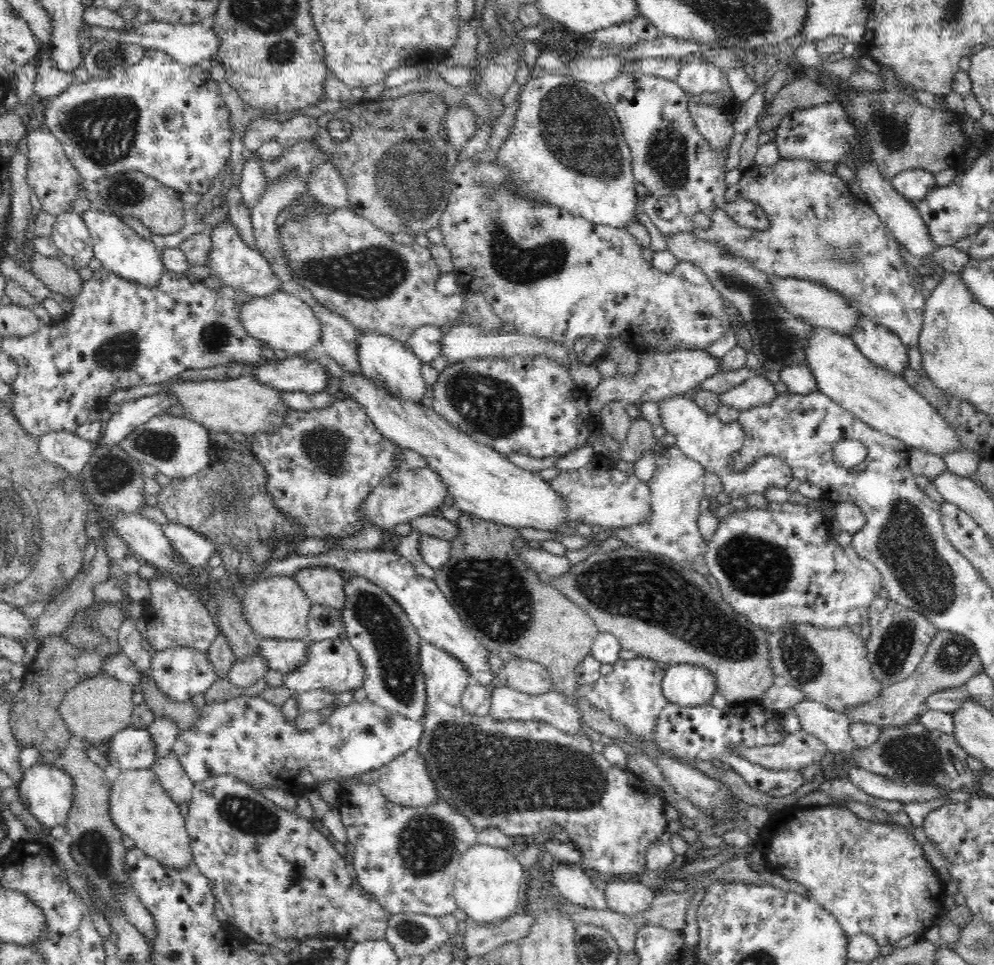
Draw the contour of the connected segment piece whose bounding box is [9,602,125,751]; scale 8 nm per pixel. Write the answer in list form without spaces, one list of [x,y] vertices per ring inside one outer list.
[[[96,603],[96,608],[90,607],[88,612],[91,615],[90,623],[93,624],[91,630],[99,630],[105,637],[105,642],[96,651],[80,651],[70,645],[63,635],[53,635],[42,640],[34,660],[25,668],[21,689],[15,694],[9,715],[11,731],[21,749],[24,746],[33,746],[40,750],[53,751],[68,747],[72,734],[58,712],[66,691],[100,673],[106,658],[123,653],[118,632],[125,620],[125,614],[120,605]]]

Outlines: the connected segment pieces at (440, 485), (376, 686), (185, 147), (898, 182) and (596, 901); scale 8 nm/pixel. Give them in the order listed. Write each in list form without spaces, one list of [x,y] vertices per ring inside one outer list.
[[[429,466],[422,468],[400,468],[378,484],[361,506],[361,521],[364,527],[379,526],[383,530],[393,530],[397,524],[411,522],[414,518],[426,515],[430,510],[439,508],[447,495],[446,485],[439,474]]]
[[[345,576],[346,606],[343,616],[345,636],[356,649],[365,675],[367,700],[385,710],[421,722],[426,714],[425,676],[421,671],[421,639],[405,611],[380,586],[366,578]]]
[[[145,49],[144,56],[140,62],[134,63],[132,66],[126,67],[126,70],[119,71],[114,76],[108,78],[89,78],[88,82],[78,84],[73,82],[67,90],[62,94],[58,94],[56,98],[52,98],[50,102],[42,102],[40,108],[43,119],[44,130],[50,132],[58,142],[61,142],[64,155],[68,157],[68,161],[74,165],[75,170],[83,180],[89,185],[95,185],[100,178],[112,176],[119,173],[128,173],[139,171],[143,174],[150,175],[152,178],[161,182],[164,186],[169,186],[171,189],[179,193],[188,194],[208,192],[212,182],[216,176],[225,168],[228,160],[230,160],[232,128],[230,127],[230,115],[228,107],[222,100],[222,94],[218,88],[218,84],[212,77],[210,72],[206,72],[198,67],[198,64],[180,64],[176,62],[169,54],[161,50]]]
[[[924,170],[905,171],[894,175],[891,185],[903,197],[916,202],[923,199],[937,187],[934,175],[934,173]]]
[[[560,864],[551,871],[550,881],[561,900],[598,910],[607,908],[605,891],[594,886],[588,873],[580,866]]]

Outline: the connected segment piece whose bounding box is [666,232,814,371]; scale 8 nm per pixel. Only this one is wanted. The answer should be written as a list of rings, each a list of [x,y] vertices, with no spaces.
[[[680,233],[666,238],[668,249],[680,261],[694,262],[700,265],[708,281],[714,288],[738,308],[752,338],[752,350],[761,366],[768,371],[782,371],[790,366],[804,365],[805,346],[813,333],[814,326],[803,318],[790,314],[775,297],[769,280],[774,274],[754,268],[741,256],[729,254],[715,242],[700,240],[691,233]]]

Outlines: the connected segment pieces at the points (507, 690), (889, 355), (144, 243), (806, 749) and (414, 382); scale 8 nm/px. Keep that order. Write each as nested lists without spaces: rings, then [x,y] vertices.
[[[496,685],[492,690],[491,710],[488,719],[501,721],[542,721],[555,726],[566,734],[584,734],[581,712],[573,700],[565,700],[562,693],[552,689],[542,694],[526,694],[509,686]]]
[[[862,316],[853,326],[849,337],[875,366],[893,375],[904,374],[910,368],[906,345],[885,326]]]
[[[88,209],[81,216],[91,235],[94,257],[102,262],[104,269],[138,285],[153,287],[158,284],[166,270],[160,249],[152,243],[147,233],[110,212]]]
[[[801,728],[794,734],[786,735],[781,743],[752,748],[740,746],[737,750],[738,755],[745,756],[752,764],[770,770],[803,769],[814,762],[820,762],[829,751],[819,738]]]
[[[374,331],[358,333],[357,343],[360,365],[366,377],[370,377],[378,386],[382,385],[382,389],[390,391],[392,395],[421,403],[426,392],[426,382],[421,372],[423,363],[406,344]]]

